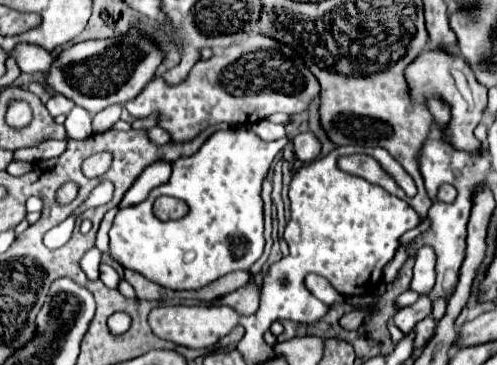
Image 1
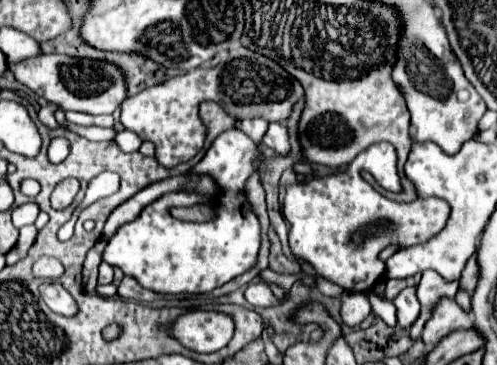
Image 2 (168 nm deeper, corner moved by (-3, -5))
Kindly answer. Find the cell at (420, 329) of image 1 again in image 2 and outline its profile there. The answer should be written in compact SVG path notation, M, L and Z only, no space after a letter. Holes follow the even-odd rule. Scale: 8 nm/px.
M440 300L440 304L436 306L432 318L426 322L424 332L422 332L422 340L426 344L426 348L436 346L446 334L458 330L458 328L470 328L472 326L472 318L470 314L466 314L454 300Z

